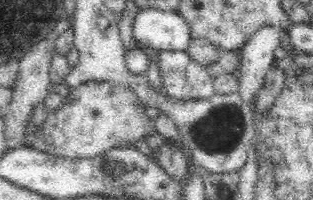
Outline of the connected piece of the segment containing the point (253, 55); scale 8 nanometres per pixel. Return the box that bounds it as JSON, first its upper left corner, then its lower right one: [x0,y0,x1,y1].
[238,24,279,101]

